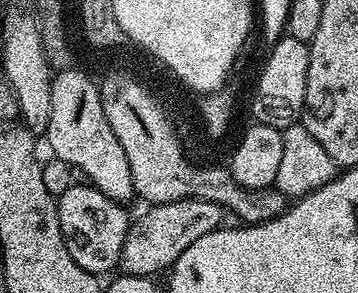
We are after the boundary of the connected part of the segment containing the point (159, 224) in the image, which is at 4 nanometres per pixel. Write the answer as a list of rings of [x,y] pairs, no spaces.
[[[183,198],[177,202],[161,202],[147,207],[148,211],[140,219],[133,221],[128,227],[128,234],[124,237],[124,243],[120,249],[119,269],[126,274],[143,274],[145,276],[156,276],[159,270],[167,271],[202,236],[206,236],[212,230],[221,229],[223,218],[226,218],[224,207],[216,202],[205,198]]]

